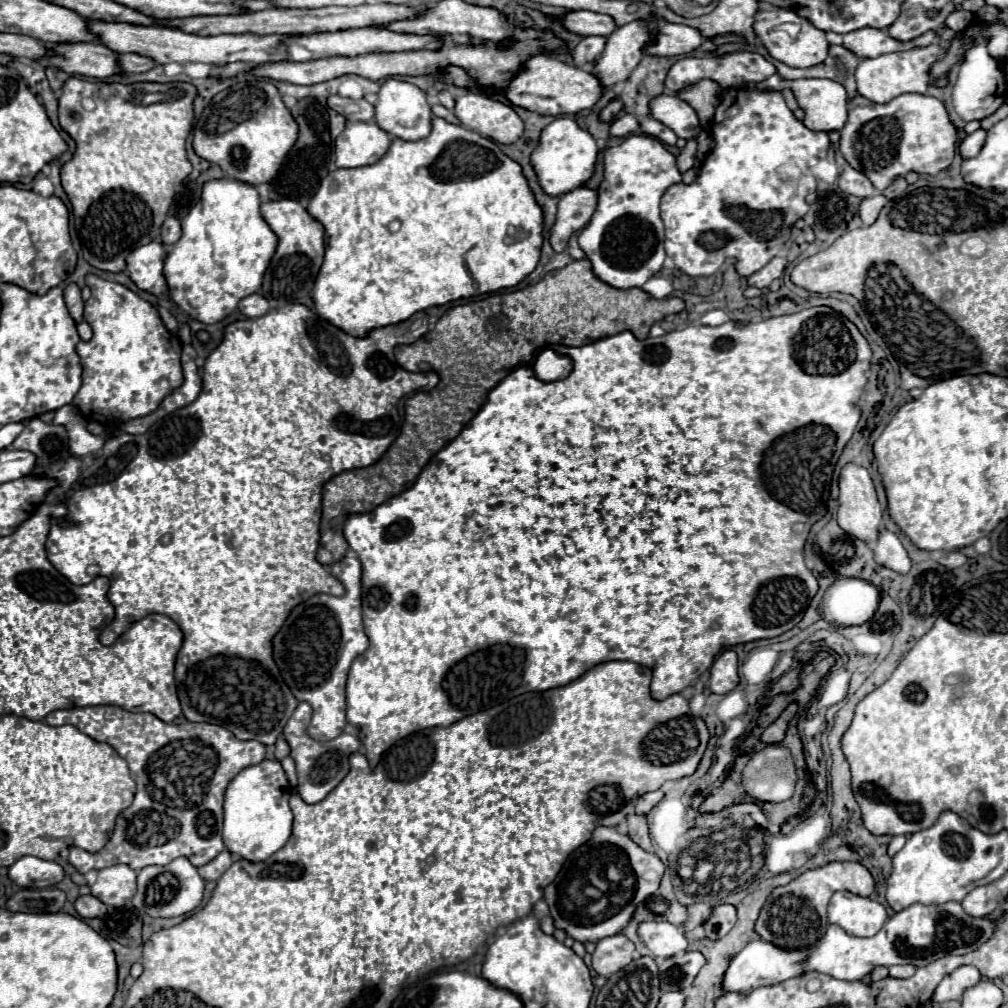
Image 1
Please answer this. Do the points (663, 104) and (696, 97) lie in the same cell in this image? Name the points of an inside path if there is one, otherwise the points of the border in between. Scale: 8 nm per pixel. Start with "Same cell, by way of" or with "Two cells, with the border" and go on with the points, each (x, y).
Two cells, with the border (678, 94), (678, 96), (681, 97), (683, 101), (687, 101), (687, 103), (689, 103), (689, 105), (691, 105), (691, 107), (695, 109), (701, 129)

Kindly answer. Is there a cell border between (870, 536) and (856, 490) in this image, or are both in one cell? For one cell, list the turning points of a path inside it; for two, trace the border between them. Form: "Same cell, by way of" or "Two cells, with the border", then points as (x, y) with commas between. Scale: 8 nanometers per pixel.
Same cell, by way of (859, 514)

